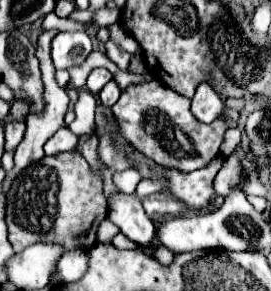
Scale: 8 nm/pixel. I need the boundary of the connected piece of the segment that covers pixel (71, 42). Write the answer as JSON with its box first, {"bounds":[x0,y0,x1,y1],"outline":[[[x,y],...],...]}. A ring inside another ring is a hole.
{"bounds":[51,31,91,69],"outline":[[[61,31],[53,39],[51,59],[57,69],[69,69],[81,65],[89,53],[91,53],[91,37],[87,31],[77,31],[77,33]]]}

